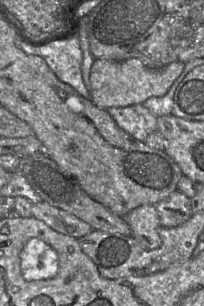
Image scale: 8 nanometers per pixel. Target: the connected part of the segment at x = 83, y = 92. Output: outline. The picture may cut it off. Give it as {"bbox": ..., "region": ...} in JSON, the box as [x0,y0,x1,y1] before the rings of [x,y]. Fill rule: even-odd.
{"bbox":[18,33,91,97],"region":[[[77,33],[73,38],[57,40],[42,47],[33,47],[18,39],[18,46],[26,54],[42,57],[58,79],[73,87],[81,96],[91,97],[82,77],[83,52]]]}

